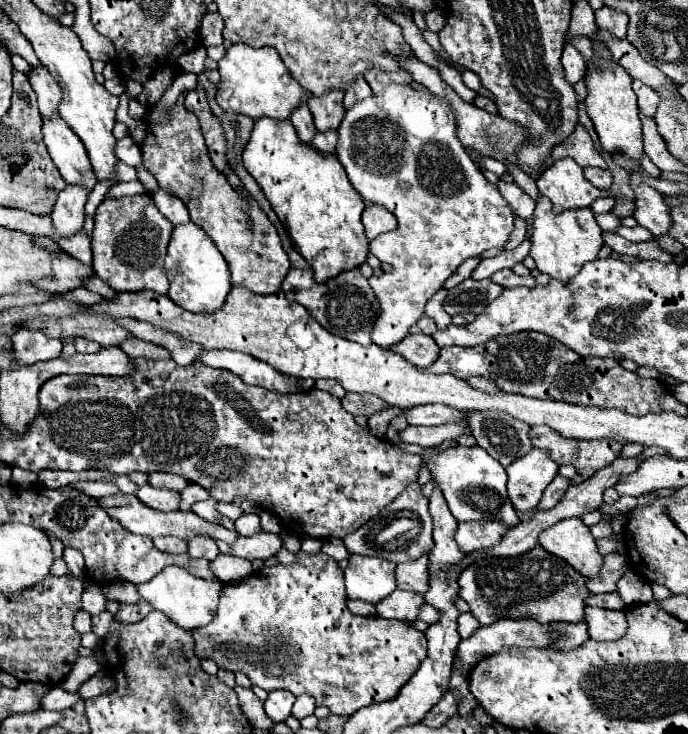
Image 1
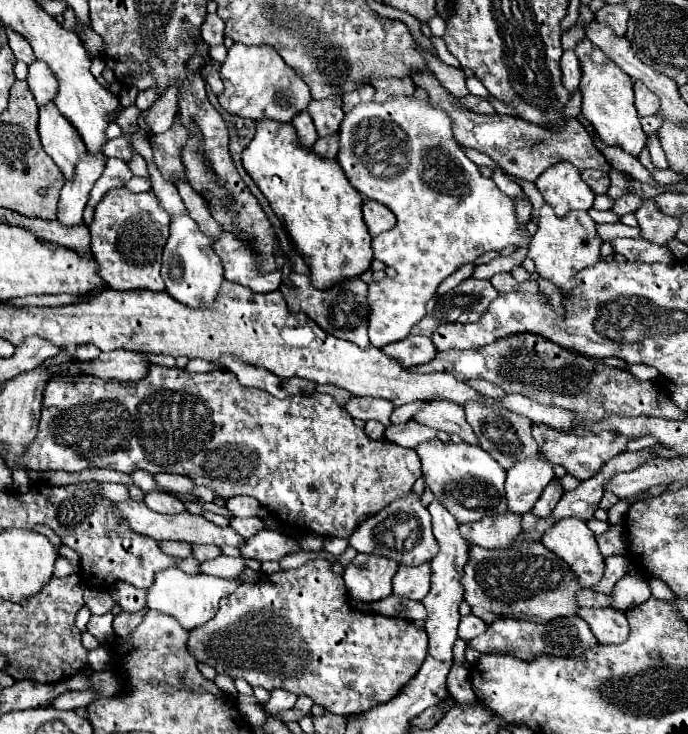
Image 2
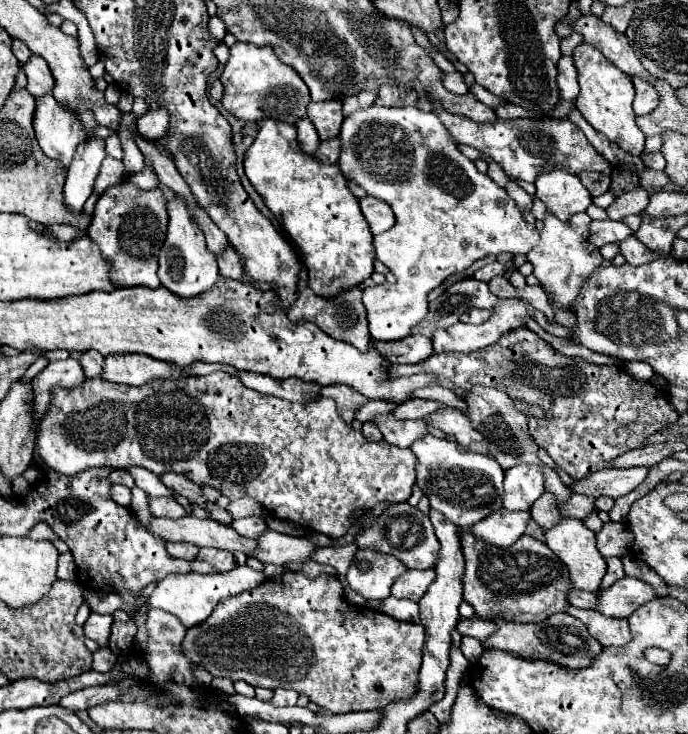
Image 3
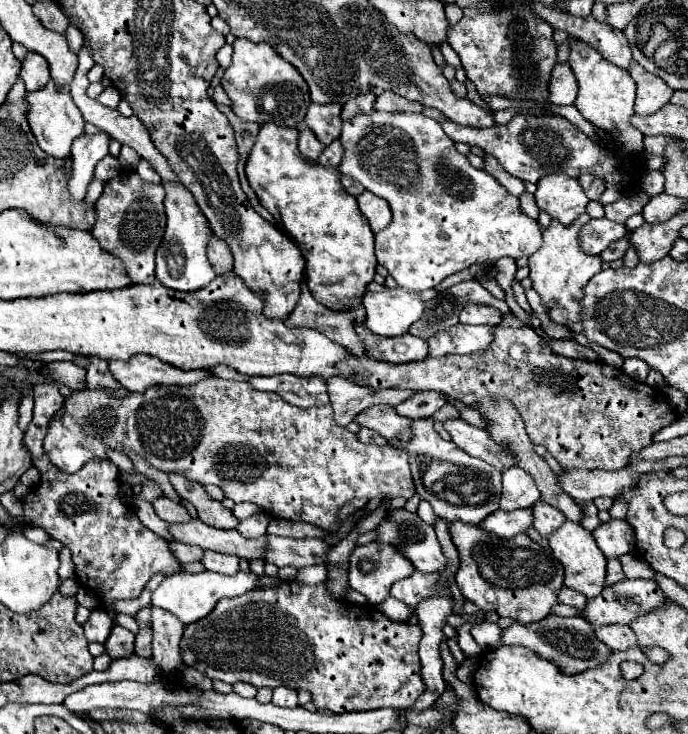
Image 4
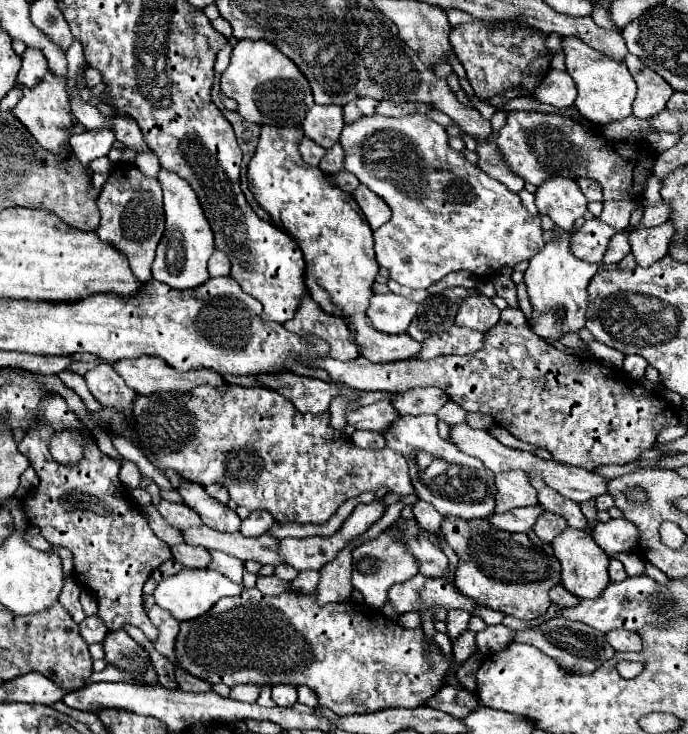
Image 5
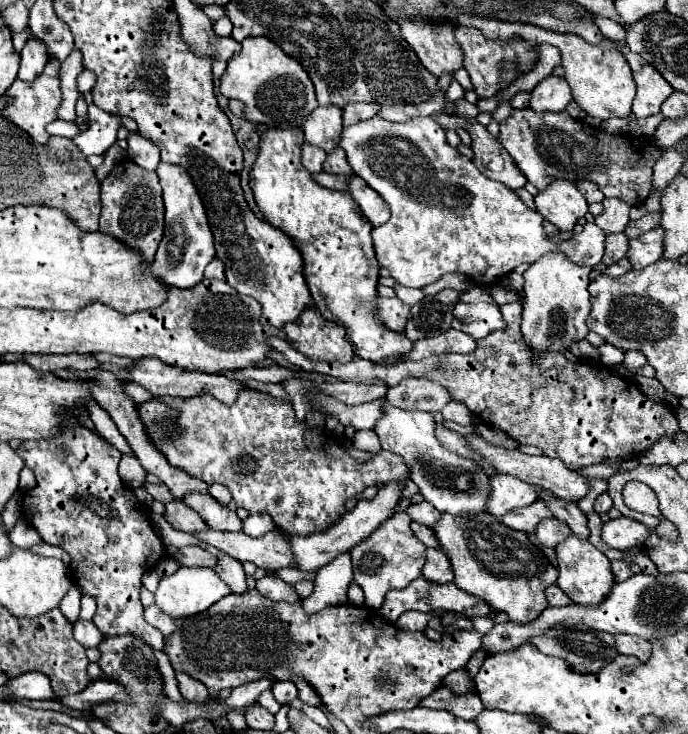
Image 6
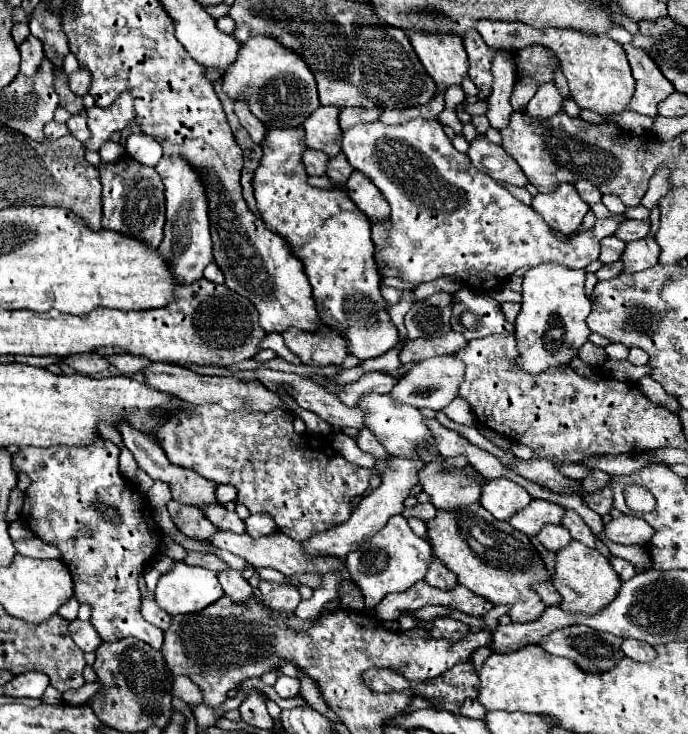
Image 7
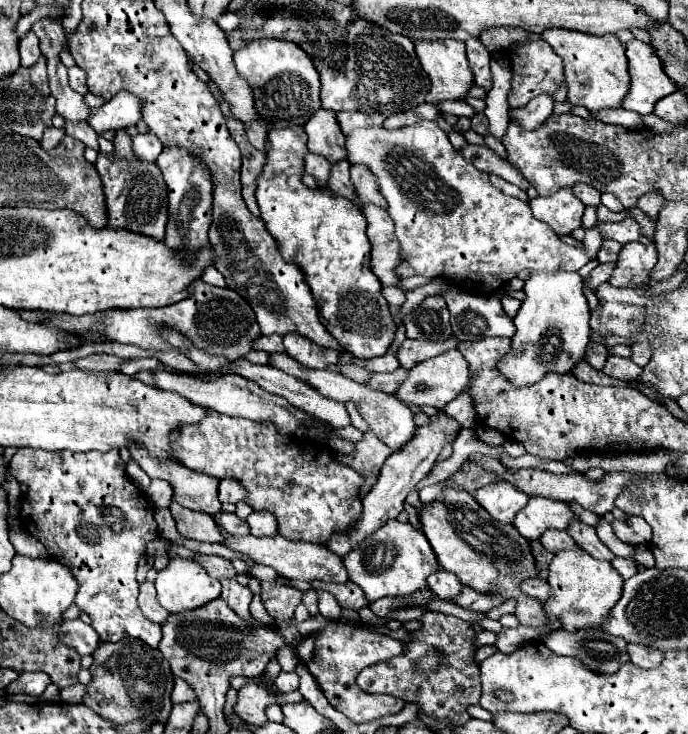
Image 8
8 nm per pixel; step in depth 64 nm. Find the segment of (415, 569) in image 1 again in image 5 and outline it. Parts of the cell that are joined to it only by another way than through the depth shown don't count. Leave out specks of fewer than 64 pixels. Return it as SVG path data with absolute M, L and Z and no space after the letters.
M416 574L408 582L400 582L390 588L388 600L398 606L402 612L410 610L426 610L426 606L438 606L438 608L464 608L474 610L476 602L460 594L452 584L448 584L444 578L426 578L422 574Z

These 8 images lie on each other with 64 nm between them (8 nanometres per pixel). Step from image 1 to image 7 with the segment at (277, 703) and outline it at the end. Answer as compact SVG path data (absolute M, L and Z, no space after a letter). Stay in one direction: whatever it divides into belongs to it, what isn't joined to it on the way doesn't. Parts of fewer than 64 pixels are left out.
M280 674L278 680L276 680L276 684L274 684L274 690L276 690L276 694L280 698L294 698L300 692L300 682L294 680L294 678L288 678L284 674Z

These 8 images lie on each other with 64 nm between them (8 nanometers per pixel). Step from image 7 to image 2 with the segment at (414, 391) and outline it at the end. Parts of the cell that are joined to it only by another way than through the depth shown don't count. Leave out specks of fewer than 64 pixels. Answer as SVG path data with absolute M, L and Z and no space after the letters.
M400 406L400 408L394 408L394 412L390 416L390 422L392 424L406 424L410 418L412 418L412 408L410 406Z

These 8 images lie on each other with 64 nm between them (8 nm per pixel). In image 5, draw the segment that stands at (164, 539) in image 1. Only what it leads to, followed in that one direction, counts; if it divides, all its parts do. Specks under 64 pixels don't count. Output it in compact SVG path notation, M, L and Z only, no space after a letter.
M188 544L172 546L172 556L176 562L180 562L186 568L206 568L210 562L210 552L206 548L188 546Z

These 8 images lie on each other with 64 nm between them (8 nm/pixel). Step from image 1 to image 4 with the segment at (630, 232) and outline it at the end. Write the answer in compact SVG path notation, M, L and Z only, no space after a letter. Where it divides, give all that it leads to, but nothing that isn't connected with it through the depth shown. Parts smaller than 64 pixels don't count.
M608 218L590 220L580 232L580 246L586 254L600 254L602 250L606 250L608 244L622 240L626 232L628 230L624 224L616 224Z

